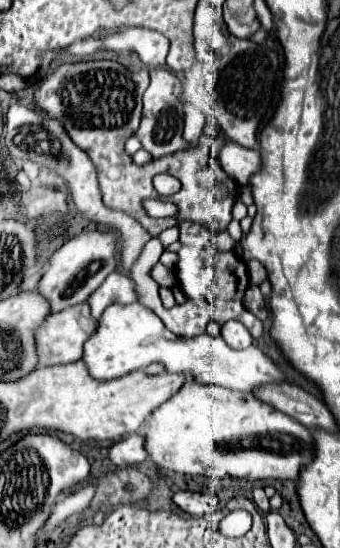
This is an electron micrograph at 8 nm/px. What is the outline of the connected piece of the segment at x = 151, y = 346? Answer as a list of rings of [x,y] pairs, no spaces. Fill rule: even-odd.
[[[140,302],[134,304],[112,304],[104,310],[96,332],[84,342],[82,362],[88,374],[96,380],[114,380],[126,376],[134,370],[142,370],[154,362],[164,364],[168,372],[178,372],[194,382],[216,384],[230,390],[252,390],[264,382],[284,380],[280,368],[266,358],[266,354],[250,346],[246,350],[232,350],[224,340],[210,334],[200,334],[194,338],[180,338],[164,328],[164,322]]]

